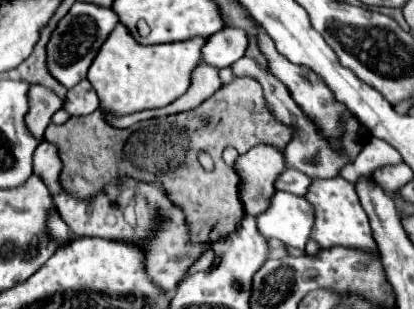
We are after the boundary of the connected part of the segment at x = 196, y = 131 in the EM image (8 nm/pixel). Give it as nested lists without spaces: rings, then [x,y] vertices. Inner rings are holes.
[[[235,77],[197,109],[141,121],[131,129],[115,129],[105,121],[101,111],[95,111],[91,115],[71,117],[63,125],[49,125],[45,141],[59,147],[63,161],[61,185],[73,197],[89,199],[107,183],[119,181],[121,177],[133,177],[145,183],[159,181],[175,205],[185,203],[181,209],[189,217],[193,241],[215,243],[231,233],[245,215],[237,187],[239,177],[223,163],[223,149],[235,147],[237,153],[247,153],[251,147],[267,143],[283,151],[293,137],[291,133],[291,127],[277,121],[269,111],[261,85],[251,77]],[[201,151],[211,155],[215,163],[213,171],[205,171],[199,165],[197,155]]]

